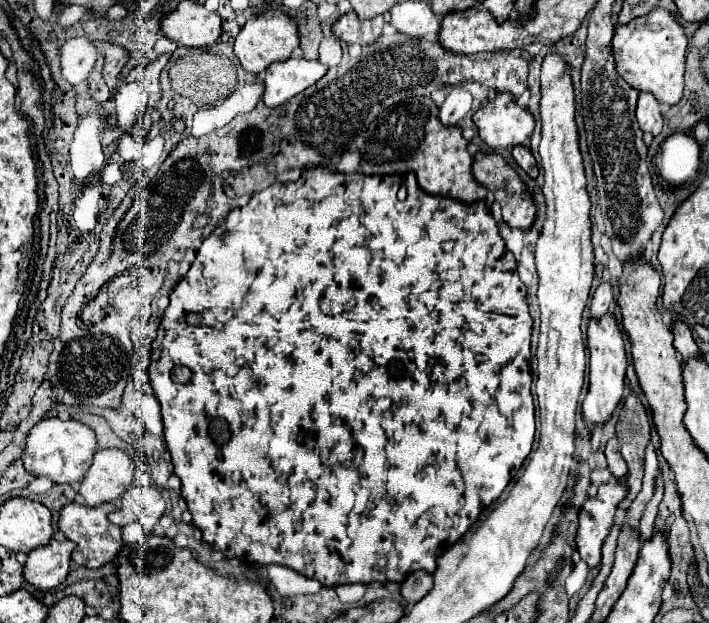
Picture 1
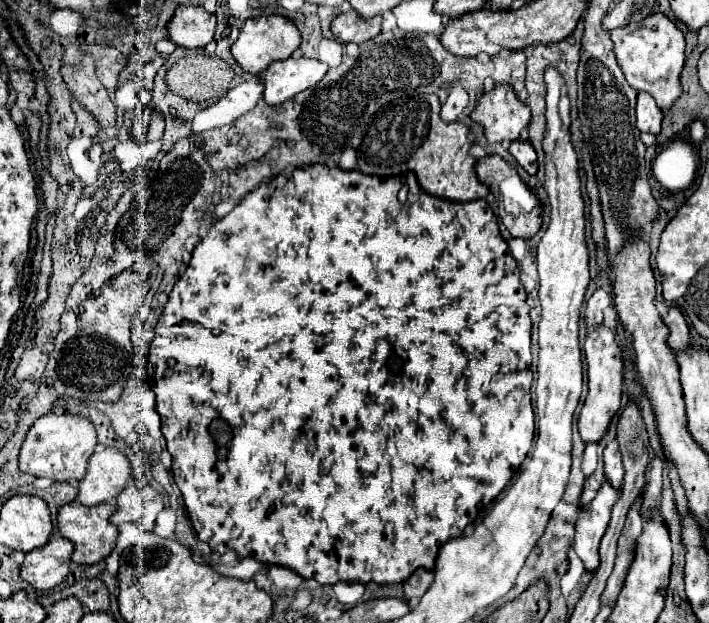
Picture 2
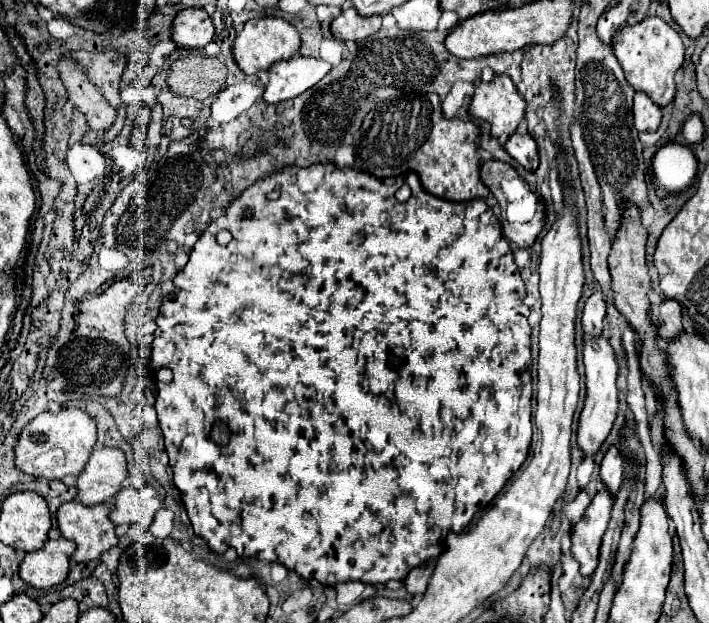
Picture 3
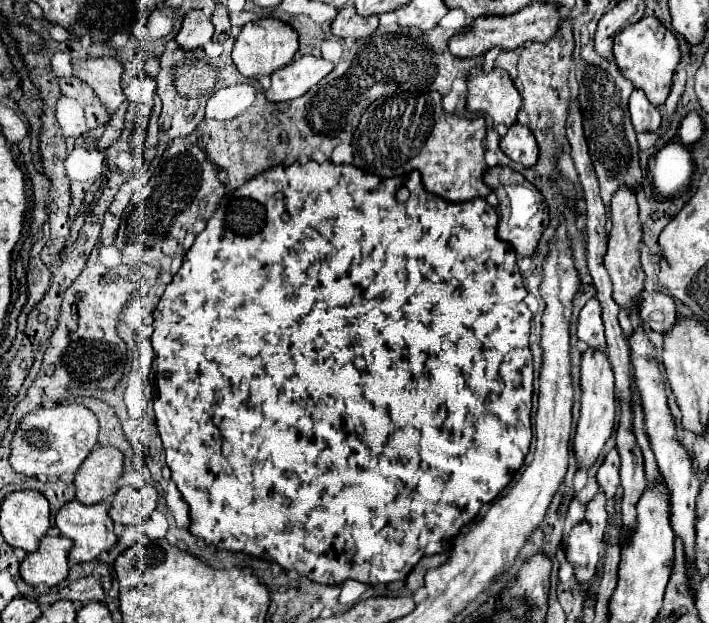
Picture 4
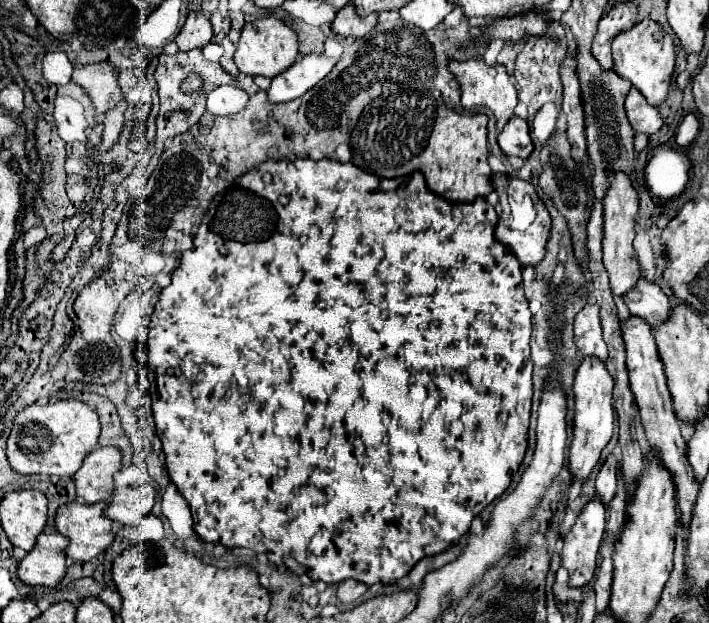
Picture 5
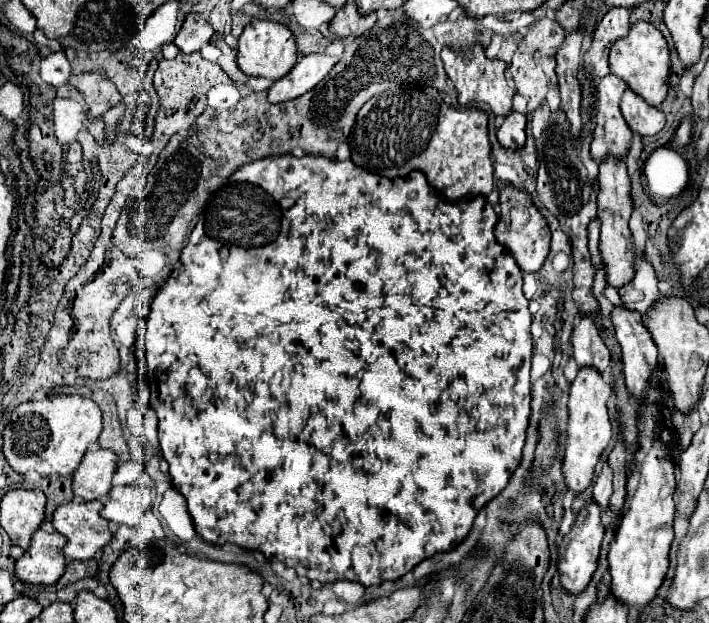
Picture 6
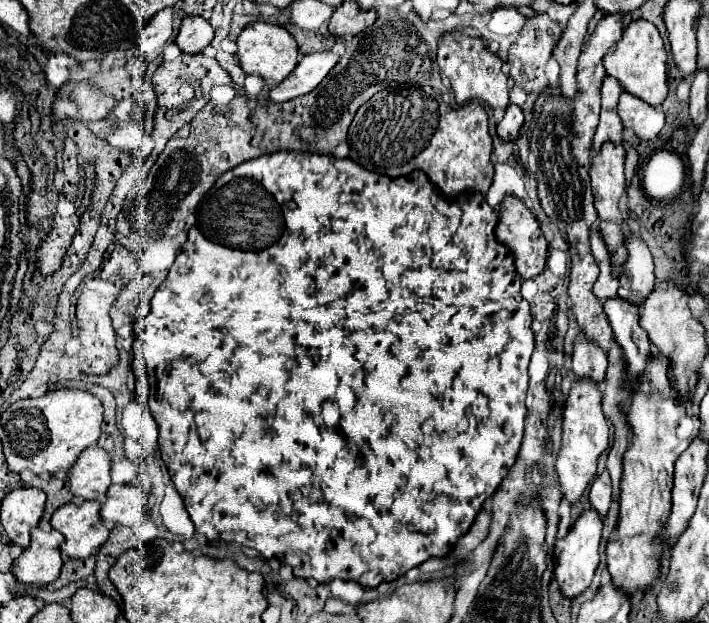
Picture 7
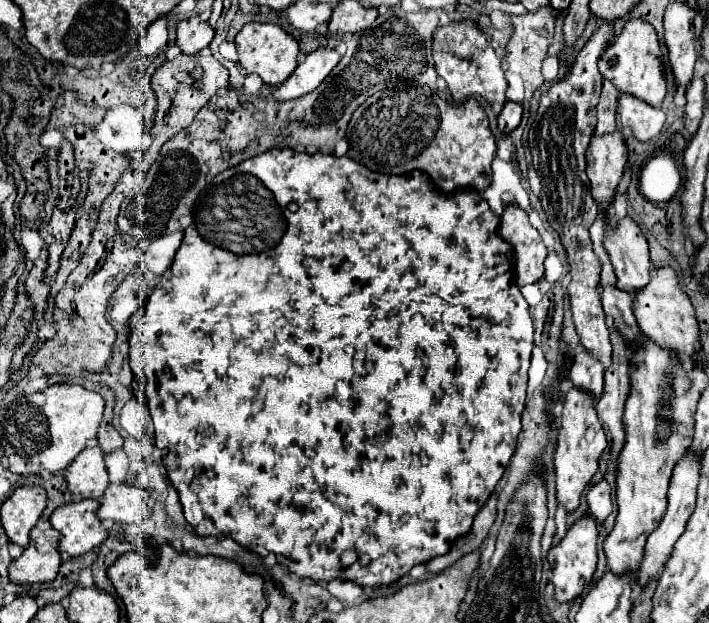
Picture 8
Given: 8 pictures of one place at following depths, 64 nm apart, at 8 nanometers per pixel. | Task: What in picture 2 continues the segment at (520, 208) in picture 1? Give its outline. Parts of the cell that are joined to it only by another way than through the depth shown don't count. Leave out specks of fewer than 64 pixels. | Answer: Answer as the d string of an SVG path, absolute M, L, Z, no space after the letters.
M536 206L530 214L520 214L518 218L512 218L510 214L500 212L500 220L502 220L502 224L506 226L506 230L510 232L512 238L524 238L524 240L528 240L542 226L542 216L540 214L542 214L542 210L540 210L540 206Z

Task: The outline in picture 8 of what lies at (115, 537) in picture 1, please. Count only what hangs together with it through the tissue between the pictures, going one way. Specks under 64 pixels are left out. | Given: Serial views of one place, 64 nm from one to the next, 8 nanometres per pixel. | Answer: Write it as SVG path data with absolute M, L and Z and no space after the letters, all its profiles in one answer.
M88 498L64 504L52 512L50 524L62 534L62 540L58 544L60 552L80 556L104 542L108 532L102 528L96 516L96 508L98 502Z

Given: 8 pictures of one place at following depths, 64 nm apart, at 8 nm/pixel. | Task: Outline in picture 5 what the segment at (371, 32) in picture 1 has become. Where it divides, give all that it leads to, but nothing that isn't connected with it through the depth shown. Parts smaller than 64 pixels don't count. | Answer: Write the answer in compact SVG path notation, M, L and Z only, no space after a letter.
M346 4L342 10L338 10L334 22L332 22L332 32L346 38L346 36L366 36L378 22L378 14L370 16L358 16L354 10L354 4Z

